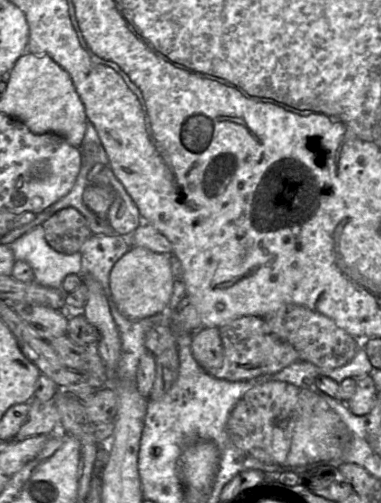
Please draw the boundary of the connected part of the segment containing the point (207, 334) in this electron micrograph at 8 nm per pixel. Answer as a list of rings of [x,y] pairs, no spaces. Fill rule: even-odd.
[[[202,327],[191,338],[193,358],[203,370],[215,370],[223,362],[223,347],[216,327]]]

